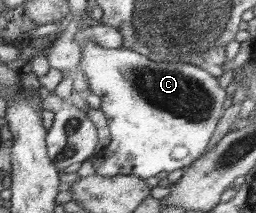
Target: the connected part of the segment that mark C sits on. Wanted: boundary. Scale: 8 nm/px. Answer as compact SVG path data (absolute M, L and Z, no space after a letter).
M88 41L86 45L82 45L81 58L77 70L80 70L83 72L83 75L87 76L89 89L101 99L101 113L106 114L110 121L110 143L101 149L99 156L95 155L92 160L95 173L103 177L135 175L145 180L149 179L149 177L159 175L159 173L163 173L163 171L171 173L171 171L175 171L175 169L189 168L192 163L195 163L199 157L204 155L205 149L211 140L211 135L213 135L213 131L215 131L215 125L217 125L217 121L219 121L221 115L223 115L225 99L229 99L229 97L225 97L225 91L219 87L217 77L209 71L202 69L201 66L192 65L191 63L177 63L176 61L156 63L134 50L125 48L106 49L95 41Z

